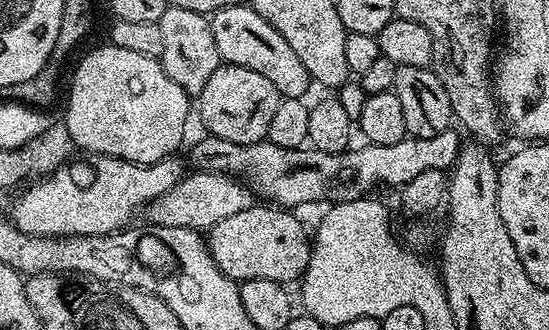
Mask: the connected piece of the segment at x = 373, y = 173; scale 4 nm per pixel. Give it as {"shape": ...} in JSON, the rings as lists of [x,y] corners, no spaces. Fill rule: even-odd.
{"shape":[[[449,128],[438,132],[438,136],[429,138],[407,137],[398,140],[398,144],[386,144],[385,146],[374,146],[371,144],[361,145],[361,150],[357,148],[349,149],[343,154],[327,154],[321,150],[311,148],[301,148],[291,150],[290,148],[278,148],[270,141],[255,142],[254,144],[230,144],[230,140],[204,136],[204,139],[192,150],[193,171],[212,170],[216,174],[230,174],[239,176],[250,187],[253,195],[262,197],[269,203],[275,204],[280,208],[297,208],[304,206],[307,202],[316,202],[319,198],[324,198],[328,194],[328,189],[339,180],[340,174],[349,174],[352,182],[357,186],[357,191],[368,192],[371,186],[396,186],[403,188],[414,176],[421,175],[422,172],[431,169],[440,169],[447,171],[456,162],[460,155],[462,145],[461,131],[456,128]]]}

